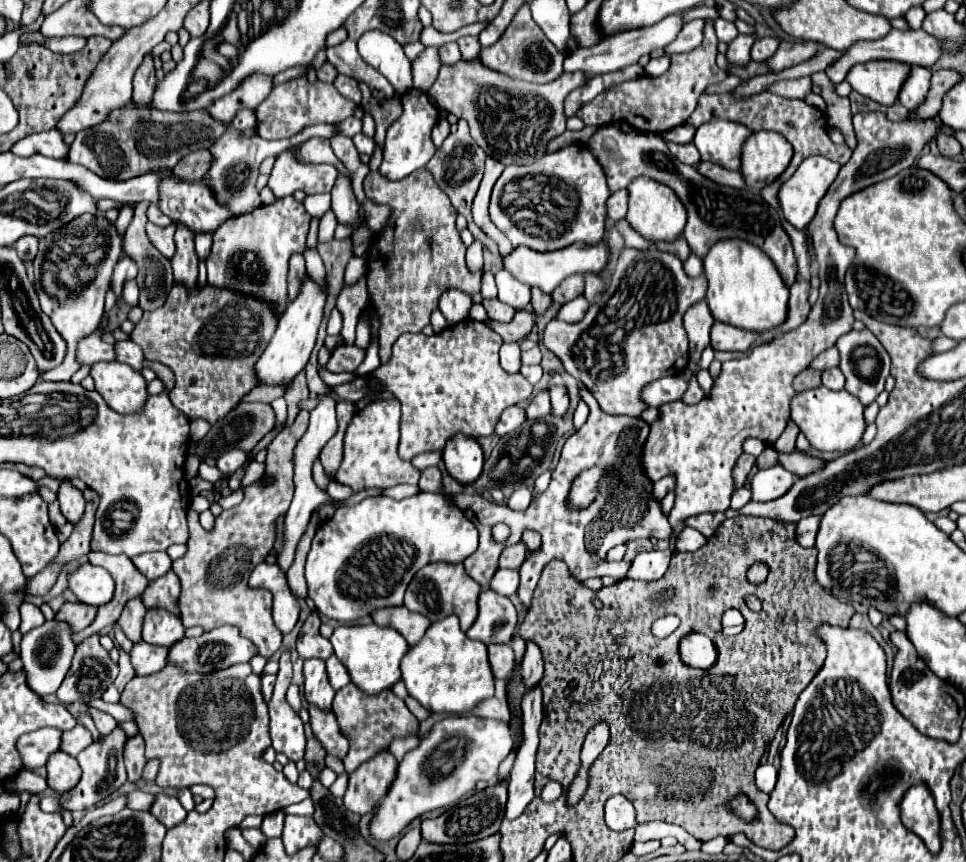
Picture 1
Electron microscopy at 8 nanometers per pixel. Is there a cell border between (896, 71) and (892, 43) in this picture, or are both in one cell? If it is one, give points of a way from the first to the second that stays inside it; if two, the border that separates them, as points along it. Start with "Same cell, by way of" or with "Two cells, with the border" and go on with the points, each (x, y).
Two cells, with the border (846, 80), (849, 70), (852, 70), (853, 66), (860, 65), (860, 63), (870, 61), (897, 61), (903, 62), (903, 64), (910, 65)

